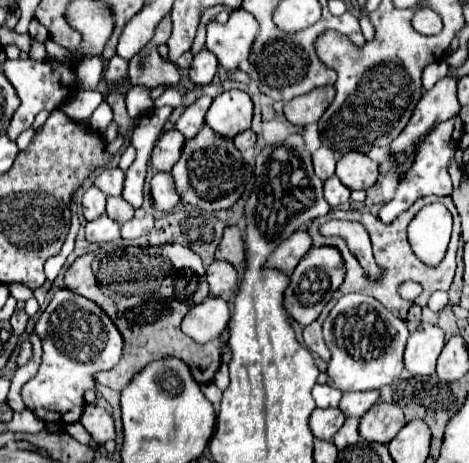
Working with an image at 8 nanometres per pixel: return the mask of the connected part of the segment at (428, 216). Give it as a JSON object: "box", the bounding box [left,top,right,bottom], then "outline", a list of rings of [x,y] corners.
{"box":[408,203,452,266],"outline":[[[444,203],[424,205],[408,225],[408,241],[418,258],[436,266],[443,259],[452,232],[452,215]]]}

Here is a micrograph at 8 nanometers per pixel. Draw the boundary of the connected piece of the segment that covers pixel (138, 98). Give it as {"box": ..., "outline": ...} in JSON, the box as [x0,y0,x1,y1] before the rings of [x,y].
{"box":[126,85,154,119],"outline":[[[132,85],[126,93],[126,107],[128,107],[128,115],[132,119],[150,111],[154,107],[154,101],[150,97],[150,89],[144,85]]]}

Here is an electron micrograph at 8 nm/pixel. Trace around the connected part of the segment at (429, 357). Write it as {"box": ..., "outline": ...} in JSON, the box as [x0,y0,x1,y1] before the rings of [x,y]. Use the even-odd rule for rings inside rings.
{"box":[404,323,444,375],"outline":[[[420,323],[412,331],[404,351],[406,369],[412,375],[432,375],[442,347],[444,347],[442,329],[430,323]]]}

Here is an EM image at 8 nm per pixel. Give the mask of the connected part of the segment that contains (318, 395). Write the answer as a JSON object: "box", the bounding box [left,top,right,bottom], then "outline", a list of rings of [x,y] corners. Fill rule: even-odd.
{"box":[312,385,342,409],"outline":[[[314,385],[312,395],[316,401],[316,407],[322,407],[322,409],[324,407],[338,407],[340,397],[342,397],[342,393],[330,385]]]}

